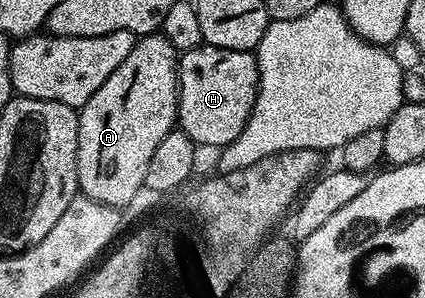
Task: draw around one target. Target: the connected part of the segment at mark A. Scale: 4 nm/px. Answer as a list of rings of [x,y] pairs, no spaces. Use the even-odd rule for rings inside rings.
[[[163,33],[139,36],[134,49],[130,49],[130,53],[126,53],[126,61],[122,61],[122,65],[118,65],[118,69],[114,69],[114,73],[110,73],[110,77],[106,77],[106,81],[102,81],[102,89],[98,89],[98,93],[94,93],[94,97],[90,97],[90,101],[86,101],[86,105],[79,108],[80,124],[78,125],[78,161],[76,162],[76,172],[78,173],[78,187],[83,195],[99,203],[105,203],[106,205],[120,209],[130,201],[130,197],[133,197],[138,189],[145,187],[146,168],[150,166],[150,156],[154,154],[154,149],[158,149],[158,144],[162,141],[162,137],[166,137],[166,133],[170,133],[177,126],[177,94],[178,53],[174,49],[174,45],[170,45],[170,41]]]

